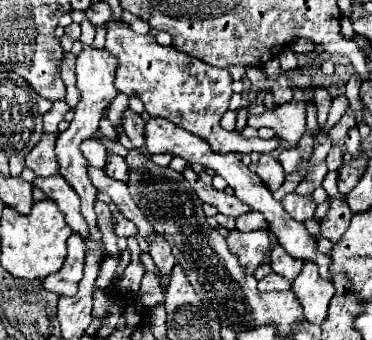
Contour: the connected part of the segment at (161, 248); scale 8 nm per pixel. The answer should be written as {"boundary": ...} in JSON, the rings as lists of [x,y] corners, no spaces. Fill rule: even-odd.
{"boundary":[[[158,237],[158,241],[150,243],[150,255],[152,255],[158,271],[164,275],[164,279],[160,279],[160,285],[162,285],[162,289],[166,291],[166,287],[168,287],[168,283],[170,283],[172,267],[176,265],[176,259],[174,259],[174,255],[172,255],[172,251],[170,251],[170,245],[168,245],[162,237]]]}

